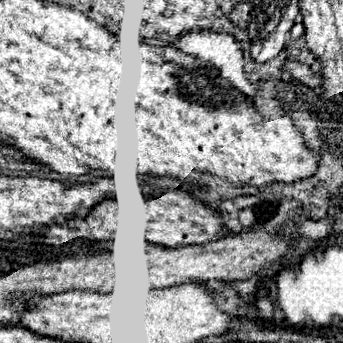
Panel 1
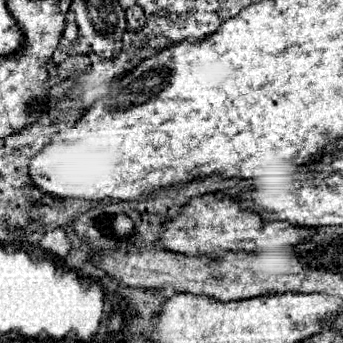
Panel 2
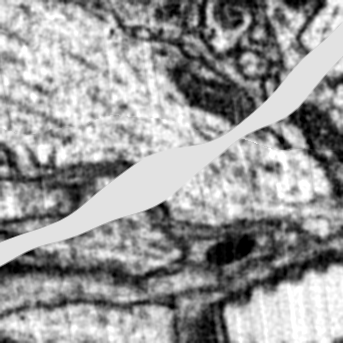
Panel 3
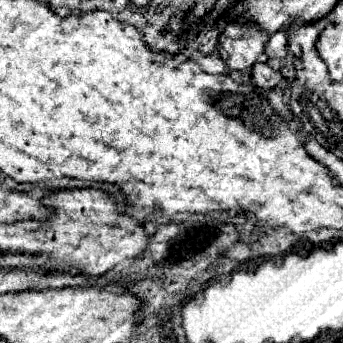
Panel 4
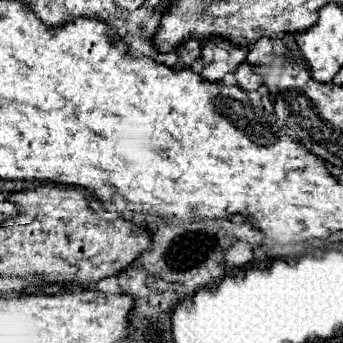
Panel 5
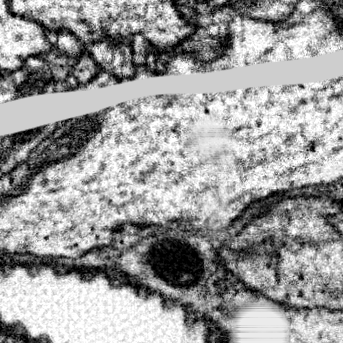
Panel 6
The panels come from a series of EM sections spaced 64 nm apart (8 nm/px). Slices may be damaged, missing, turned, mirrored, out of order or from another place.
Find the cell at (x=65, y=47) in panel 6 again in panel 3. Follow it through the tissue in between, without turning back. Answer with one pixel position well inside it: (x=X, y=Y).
(x=260, y=32)

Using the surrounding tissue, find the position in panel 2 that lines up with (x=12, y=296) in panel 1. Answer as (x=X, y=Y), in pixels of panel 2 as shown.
(x=317, y=303)

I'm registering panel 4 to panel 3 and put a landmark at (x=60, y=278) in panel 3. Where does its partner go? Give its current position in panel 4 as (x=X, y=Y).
(x=41, y=266)

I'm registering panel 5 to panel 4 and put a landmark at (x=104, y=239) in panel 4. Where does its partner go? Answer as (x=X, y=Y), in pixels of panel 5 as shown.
(x=117, y=239)

